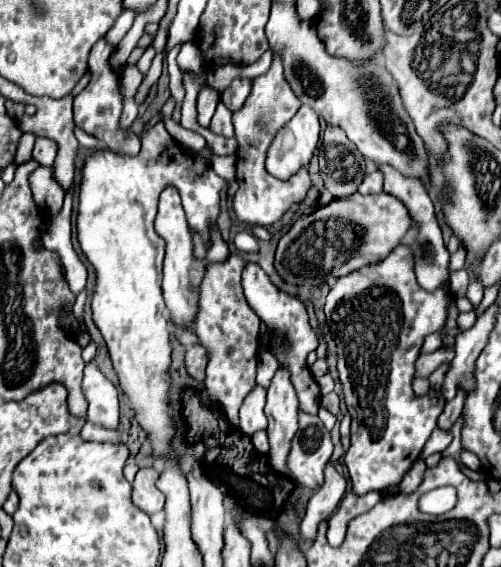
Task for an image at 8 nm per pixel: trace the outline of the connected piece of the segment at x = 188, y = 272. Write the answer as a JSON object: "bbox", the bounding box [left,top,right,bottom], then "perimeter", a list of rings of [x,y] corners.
{"bbox":[155,186,205,326],"perimeter":[[[167,186],[159,198],[159,214],[155,220],[155,232],[165,240],[165,264],[163,264],[163,298],[171,312],[171,320],[177,326],[193,326],[197,312],[199,284],[205,274],[205,262],[195,260],[189,224],[183,214],[181,198],[175,186]]]}

